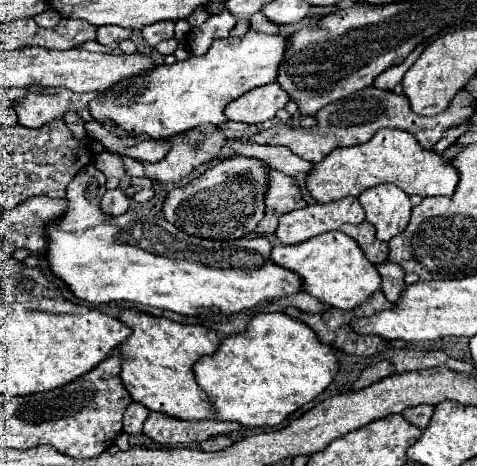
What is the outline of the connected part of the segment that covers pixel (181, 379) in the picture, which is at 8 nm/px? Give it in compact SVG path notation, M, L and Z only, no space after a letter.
M121 309L119 319L133 329L133 335L117 347L117 351L125 357L121 379L133 401L145 405L149 411L177 417L181 421L215 419L213 403L197 385L193 365L197 359L213 355L221 345L221 337L201 325L181 325L165 317L139 313L135 309Z

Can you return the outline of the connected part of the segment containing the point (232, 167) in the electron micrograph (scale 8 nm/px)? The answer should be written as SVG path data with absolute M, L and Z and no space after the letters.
M231 157L213 167L203 175L167 193L163 203L163 217L179 227L181 231L201 239L241 239L255 231L265 215L265 189L267 189L267 165L251 157Z

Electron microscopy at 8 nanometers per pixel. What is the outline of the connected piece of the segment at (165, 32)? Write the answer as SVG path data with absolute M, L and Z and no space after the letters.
M159 21L141 29L141 35L149 47L155 47L159 41L169 39L173 35L173 21Z

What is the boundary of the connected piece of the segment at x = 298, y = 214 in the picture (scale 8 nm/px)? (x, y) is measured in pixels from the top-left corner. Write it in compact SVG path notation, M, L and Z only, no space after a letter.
M345 197L341 201L315 203L305 209L285 213L279 219L279 227L275 235L283 245L297 245L315 235L337 231L345 223L357 225L361 221L365 221L365 211L359 199Z

